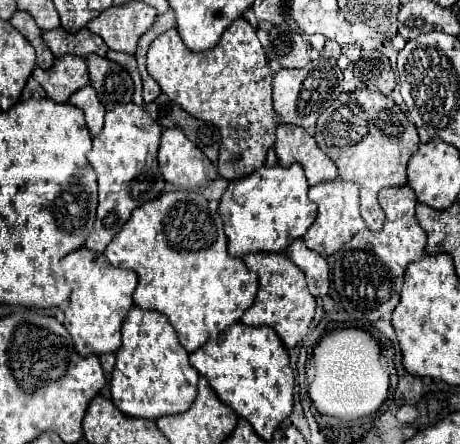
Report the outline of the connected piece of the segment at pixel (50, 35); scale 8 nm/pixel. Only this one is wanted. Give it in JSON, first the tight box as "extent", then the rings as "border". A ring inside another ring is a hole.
{"extent":[42,28,108,58],"border":[[[56,28],[56,30],[44,32],[42,36],[44,36],[46,46],[52,50],[52,54],[56,58],[66,56],[66,54],[80,54],[80,56],[100,54],[100,56],[106,56],[106,52],[108,52],[108,46],[104,44],[104,40],[96,34],[92,34],[88,28],[82,28],[76,34],[70,34],[64,28]]]}

